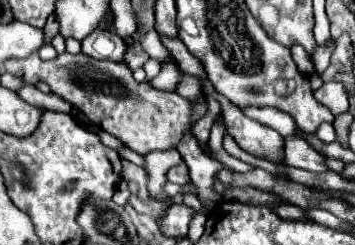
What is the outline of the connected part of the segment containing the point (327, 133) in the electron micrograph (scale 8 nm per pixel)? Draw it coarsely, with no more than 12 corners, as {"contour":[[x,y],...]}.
{"contour":[[332,123],[321,124],[315,134],[326,144],[336,140]]}

